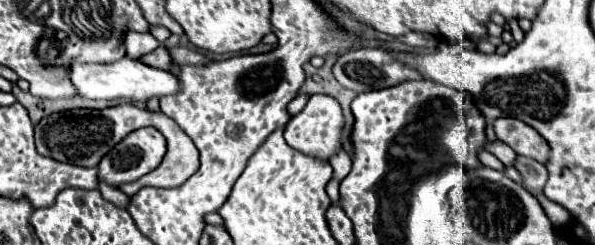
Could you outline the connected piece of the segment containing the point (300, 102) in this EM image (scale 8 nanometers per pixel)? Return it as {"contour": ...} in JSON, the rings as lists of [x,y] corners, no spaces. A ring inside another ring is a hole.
{"contour":[[[298,94],[287,106],[290,117],[296,115],[308,102],[310,96],[308,94]]]}

